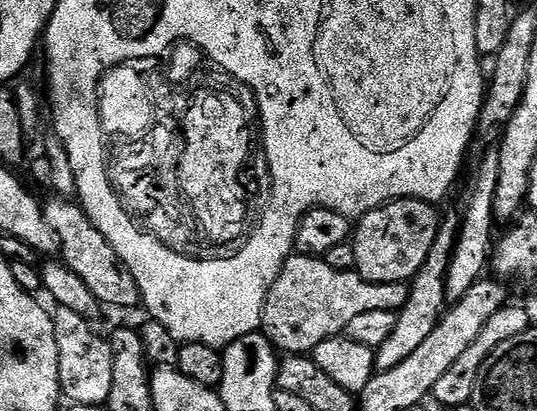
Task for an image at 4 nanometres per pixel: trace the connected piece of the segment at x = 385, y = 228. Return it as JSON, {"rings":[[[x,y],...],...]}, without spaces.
{"rings":[[[403,197],[358,218],[353,229],[356,253],[354,272],[364,277],[371,287],[410,282],[419,274],[419,268],[425,263],[439,234],[441,213],[435,209],[438,208],[430,201]]]}

